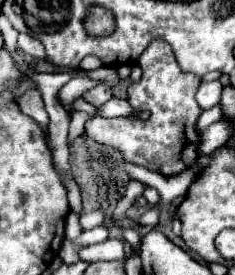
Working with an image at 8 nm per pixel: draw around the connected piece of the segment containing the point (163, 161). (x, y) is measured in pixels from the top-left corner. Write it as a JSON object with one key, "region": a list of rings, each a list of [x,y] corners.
{"region":[[[153,41],[137,59],[137,65],[143,69],[139,83],[129,85],[129,103],[137,111],[147,111],[147,119],[139,117],[117,117],[103,119],[95,117],[87,121],[85,133],[105,147],[115,147],[123,159],[143,165],[161,175],[177,175],[191,167],[197,159],[197,119],[201,109],[195,101],[199,89],[199,77],[183,73],[171,53],[171,47],[163,41]]]}

